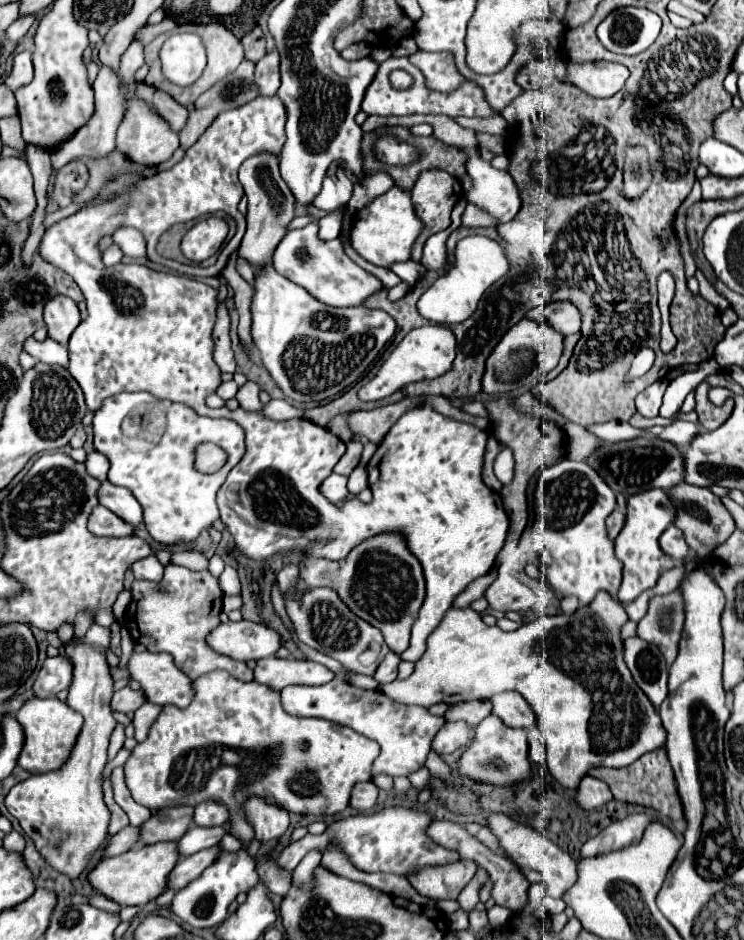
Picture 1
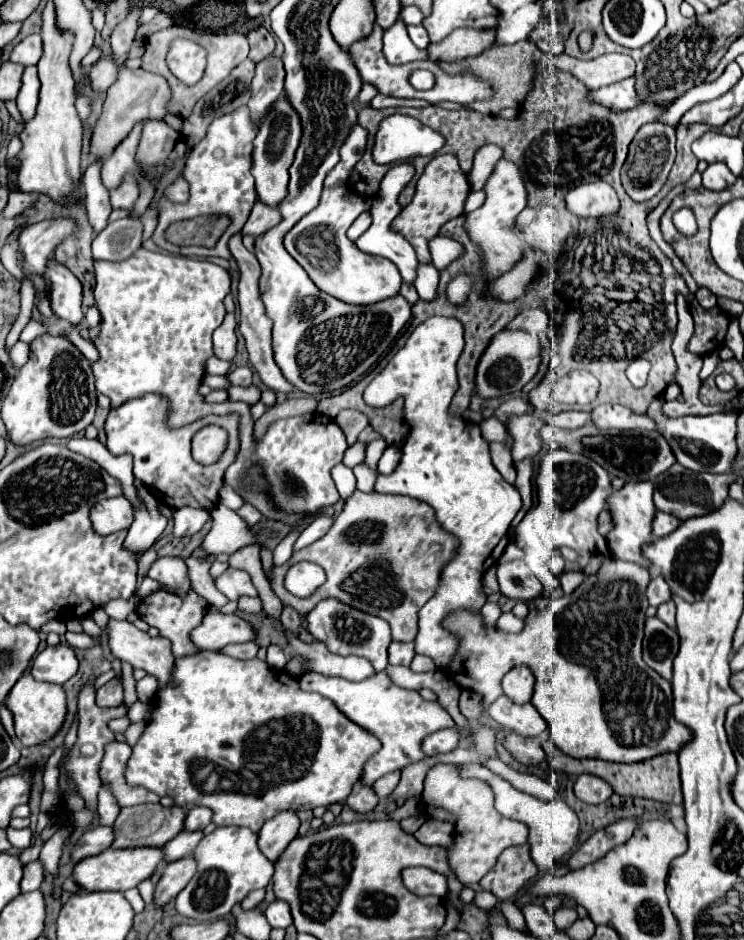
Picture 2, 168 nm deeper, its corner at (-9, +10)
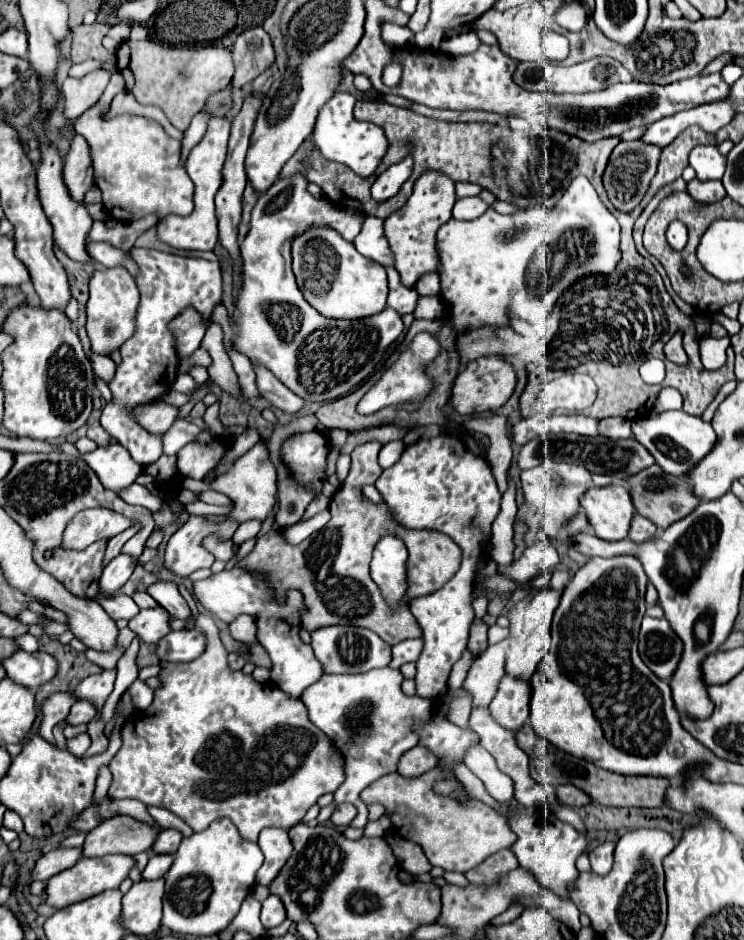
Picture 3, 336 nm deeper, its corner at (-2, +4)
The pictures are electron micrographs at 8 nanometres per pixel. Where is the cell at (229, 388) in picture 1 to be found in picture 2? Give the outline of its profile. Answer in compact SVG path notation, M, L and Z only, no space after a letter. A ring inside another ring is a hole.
M204 374L202 384L210 386L212 390L226 390L226 388L228 388L228 380L226 380L226 376L210 376L210 374Z

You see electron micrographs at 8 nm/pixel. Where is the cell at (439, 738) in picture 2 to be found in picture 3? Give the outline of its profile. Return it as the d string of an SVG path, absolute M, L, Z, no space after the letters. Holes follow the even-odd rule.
M415 746L401 756L397 772L403 776L419 776L419 774L433 770L437 766L437 762L439 762L437 756L431 754L425 746Z

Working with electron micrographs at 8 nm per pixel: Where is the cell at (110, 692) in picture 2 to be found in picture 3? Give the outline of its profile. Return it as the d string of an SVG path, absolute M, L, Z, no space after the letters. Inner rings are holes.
M79 700L73 708L71 714L67 716L69 724L87 724L97 716L97 706L91 700Z

